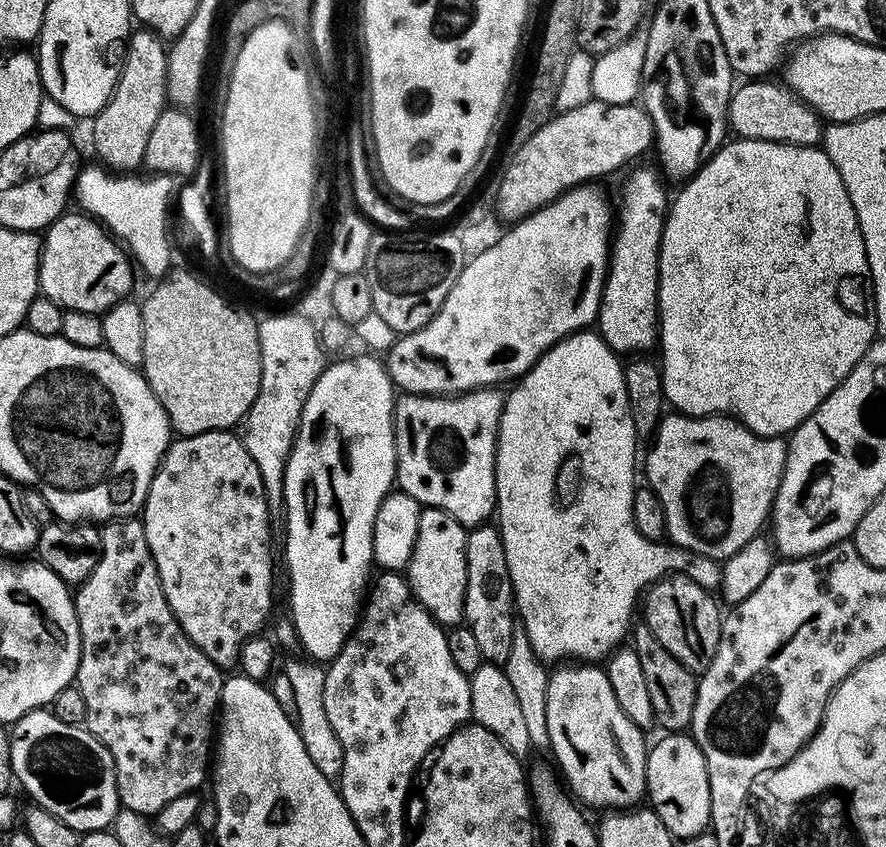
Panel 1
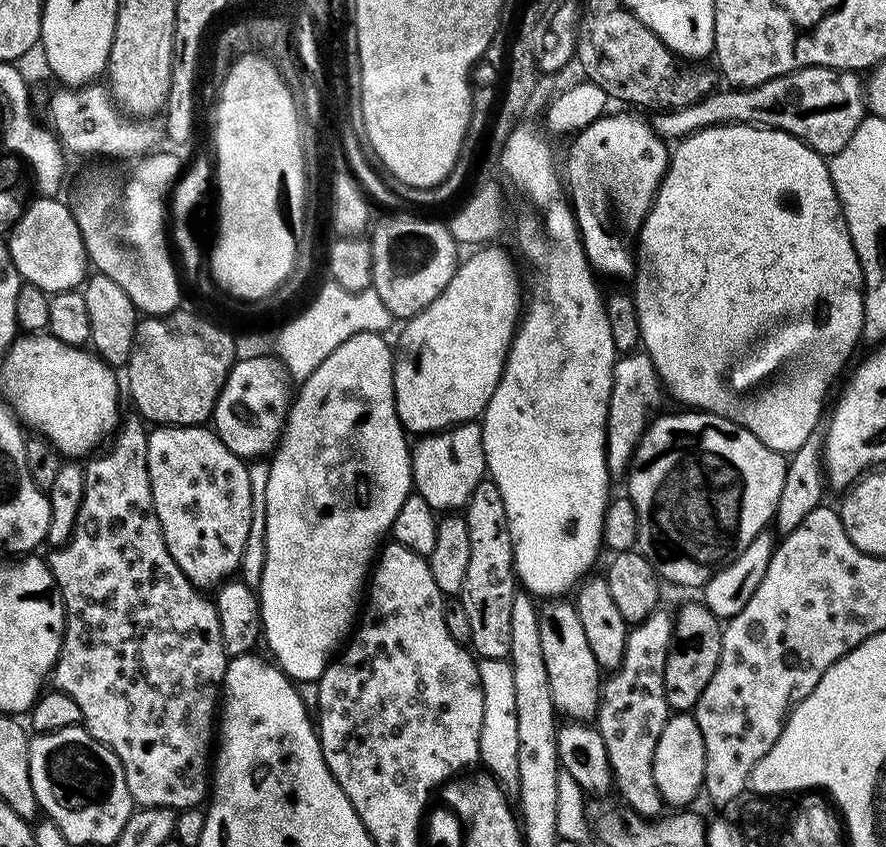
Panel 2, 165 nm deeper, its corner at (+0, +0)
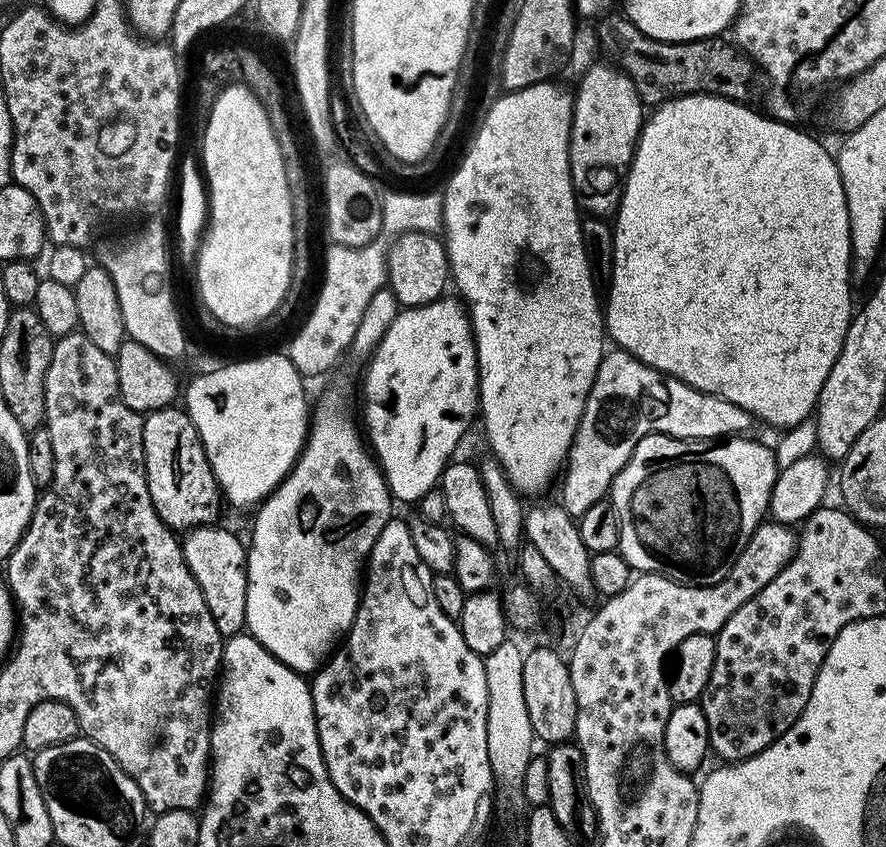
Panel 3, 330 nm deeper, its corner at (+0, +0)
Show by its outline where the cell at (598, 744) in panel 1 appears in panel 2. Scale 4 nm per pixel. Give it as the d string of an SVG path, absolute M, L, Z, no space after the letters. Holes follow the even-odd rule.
M552 598L539 607L542 655L545 656L546 674L549 675L551 697L557 713L574 722L588 722L595 719L600 707L602 672L587 645L575 605L566 601L564 598Z

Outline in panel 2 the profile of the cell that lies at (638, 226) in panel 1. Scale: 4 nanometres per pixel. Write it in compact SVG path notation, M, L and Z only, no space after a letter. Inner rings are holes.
M620 110L624 112L616 112L611 114L605 114L599 116L594 122L590 122L584 128L581 128L579 132L575 133L572 145L568 148L568 176L566 172L566 192L570 197L570 207L572 209L572 215L576 218L576 228L580 232L580 241L584 243L584 253L588 259L588 263L593 273L604 276L628 276L631 277L636 270L636 258L634 255L634 241L639 237L640 228L644 224L646 214L650 210L652 200L656 197L656 191L660 189L660 183L662 178L666 174L668 169L668 161L670 159L669 145L659 136L658 133L652 129L651 123L647 119L643 120L643 115L633 114L628 110Z

